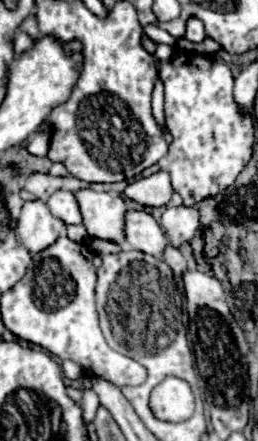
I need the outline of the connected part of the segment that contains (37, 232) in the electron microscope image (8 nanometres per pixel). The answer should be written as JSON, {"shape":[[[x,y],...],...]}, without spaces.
{"shape":[[[42,200],[26,202],[18,218],[18,236],[30,254],[38,254],[64,232],[66,224],[58,220]]]}

